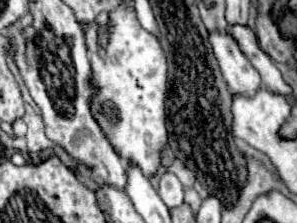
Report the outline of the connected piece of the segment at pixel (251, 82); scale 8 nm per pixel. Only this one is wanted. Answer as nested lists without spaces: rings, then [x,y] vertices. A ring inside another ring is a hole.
[[[211,31],[209,41],[223,71],[223,77],[235,95],[255,95],[261,85],[261,77],[249,59],[243,55],[235,39],[225,31]]]

